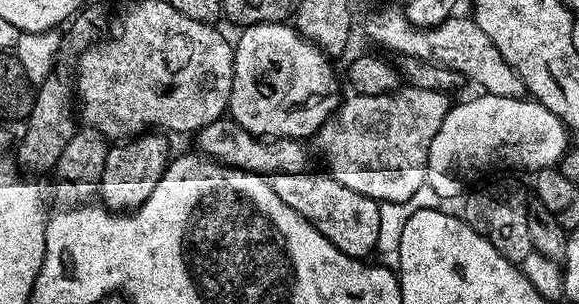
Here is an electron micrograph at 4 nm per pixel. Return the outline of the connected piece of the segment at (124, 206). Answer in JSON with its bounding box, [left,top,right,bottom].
[99,132,171,212]

